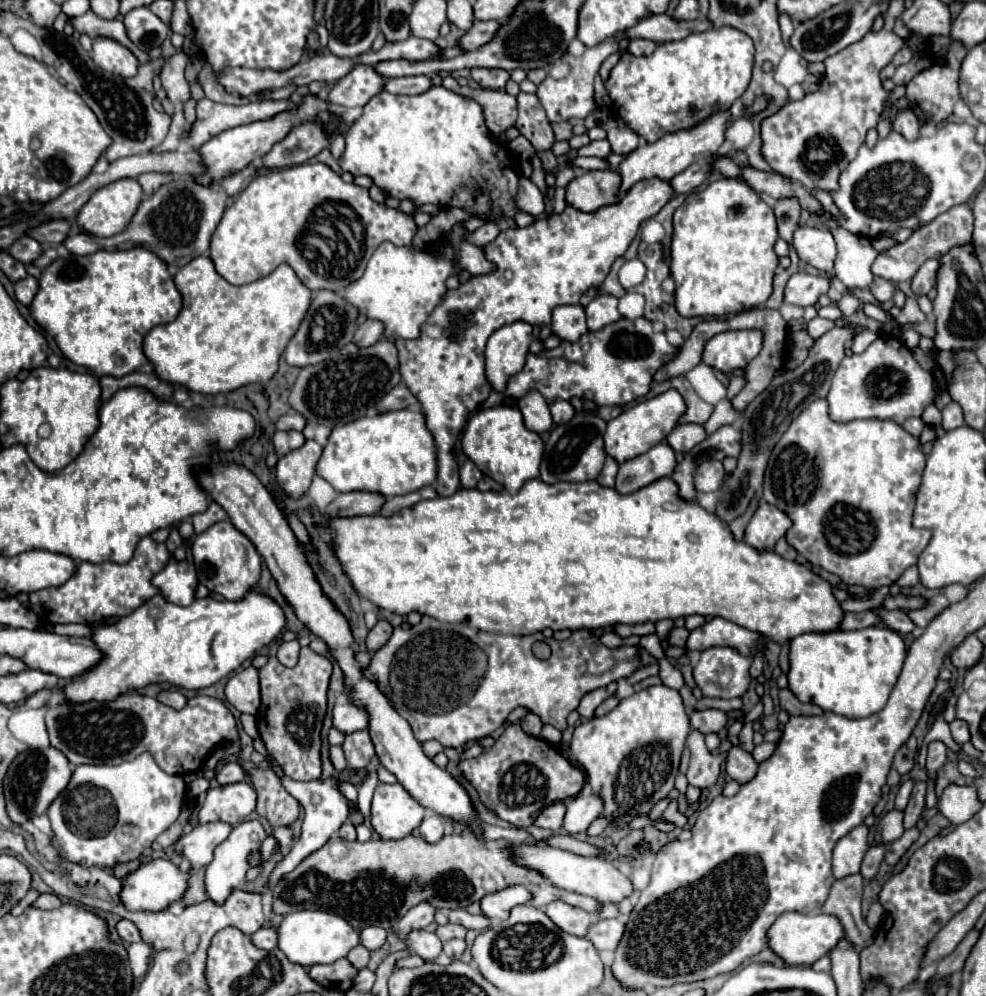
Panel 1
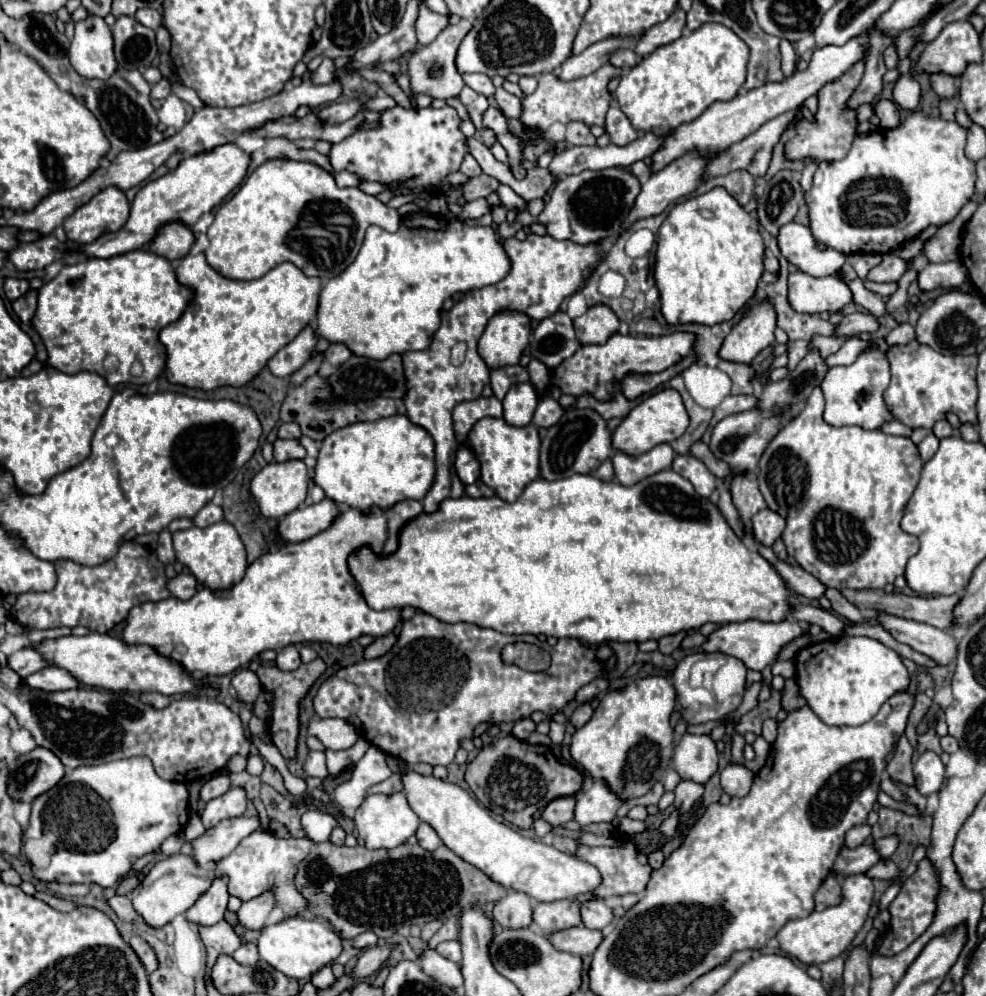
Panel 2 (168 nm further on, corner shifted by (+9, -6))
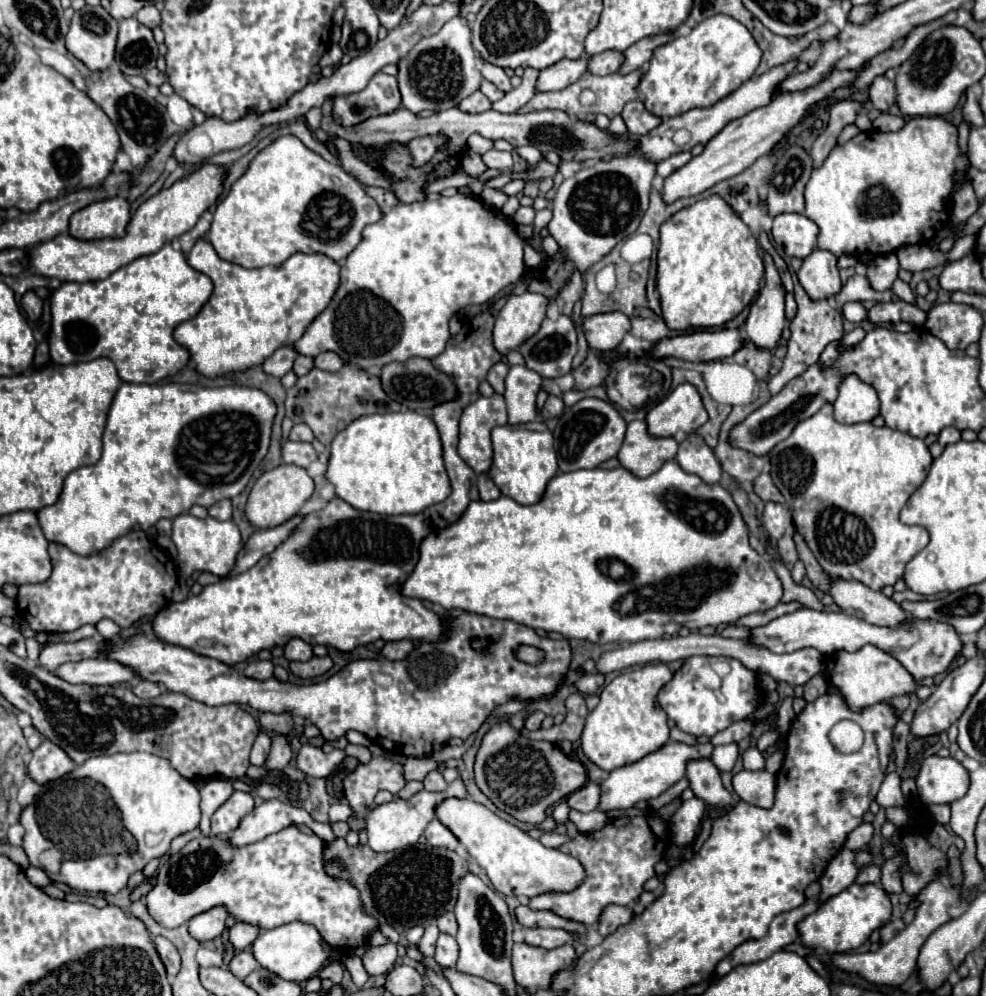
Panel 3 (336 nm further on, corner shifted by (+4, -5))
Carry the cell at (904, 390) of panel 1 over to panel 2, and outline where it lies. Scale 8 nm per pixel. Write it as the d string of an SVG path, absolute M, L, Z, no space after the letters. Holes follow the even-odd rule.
M877 348L863 350L859 358L849 366L833 366L821 384L825 396L825 422L831 426L861 426L865 430L877 430L885 422L895 420L887 408L887 402L883 400L889 378L891 374L887 354Z

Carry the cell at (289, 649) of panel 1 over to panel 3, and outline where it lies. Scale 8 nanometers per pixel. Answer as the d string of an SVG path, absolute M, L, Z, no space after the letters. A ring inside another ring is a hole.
M290 639L284 647L284 657L288 661L308 661L312 655L312 645L302 639Z

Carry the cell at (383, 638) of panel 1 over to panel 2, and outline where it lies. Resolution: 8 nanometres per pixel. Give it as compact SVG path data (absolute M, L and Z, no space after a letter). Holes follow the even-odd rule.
M387 634L387 636L379 636L375 638L367 648L365 648L365 658L379 658L383 656L393 644L395 644L395 634Z

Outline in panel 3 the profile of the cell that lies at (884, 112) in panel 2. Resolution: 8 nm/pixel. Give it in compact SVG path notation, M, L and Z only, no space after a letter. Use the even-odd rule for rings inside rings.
M878 75L868 87L868 97L878 111L888 111L896 101L896 87L884 75Z

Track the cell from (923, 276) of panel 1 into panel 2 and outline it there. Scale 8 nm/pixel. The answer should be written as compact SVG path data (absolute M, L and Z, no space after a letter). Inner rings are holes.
M943 262L943 264L927 264L919 276L917 284L921 290L935 290L935 288L953 288L961 286L969 280L967 268L961 262Z

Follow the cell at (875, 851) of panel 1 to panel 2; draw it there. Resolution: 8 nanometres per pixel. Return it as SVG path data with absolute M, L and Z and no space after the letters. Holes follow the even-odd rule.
M855 874L847 876L843 882L843 902L839 906L825 908L823 912L811 912L807 918L799 920L789 920L779 932L777 932L777 942L779 948L791 956L797 958L803 964L821 964L827 962L835 956L839 956L843 950L847 950L863 926L869 906L873 900L873 882L867 874Z

